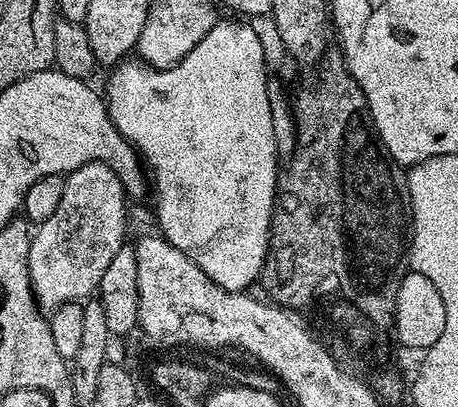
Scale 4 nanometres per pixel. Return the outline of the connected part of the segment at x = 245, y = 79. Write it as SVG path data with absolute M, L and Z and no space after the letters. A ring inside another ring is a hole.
M224 19L217 20L216 26L210 31L206 31L206 39L202 39L202 43L198 43L198 47L194 47L194 51L190 51L190 55L182 58L178 64L172 65L169 69L153 69L152 66L144 64L139 59L125 59L111 70L112 73L108 77L108 93L106 92L106 112L110 115L110 119L114 123L114 127L121 133L133 147L136 152L140 154L145 161L147 168L150 170L150 181L156 184L156 221L160 224L159 232L162 234L165 241L170 242L174 247L181 249L187 257L192 258L198 268L207 275L214 283L218 283L224 289L228 289L231 293L239 293L247 290L247 285L252 285L256 281L256 276L263 271L264 265L266 269L266 262L270 257L270 242L272 240L272 215L276 208L276 182L278 180L278 164L276 165L276 121L272 118L274 107L270 103L270 95L268 94L268 83L270 80L270 66L264 62L262 55L262 43L258 40L258 35L254 35L251 24L244 19L232 19L236 21L224 21Z

